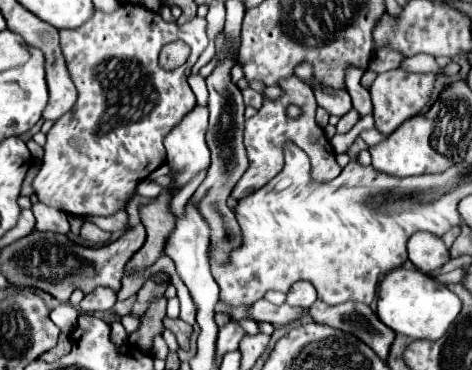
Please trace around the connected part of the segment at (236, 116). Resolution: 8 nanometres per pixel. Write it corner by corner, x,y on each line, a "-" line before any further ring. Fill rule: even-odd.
224,53
222,63
218,65
220,69
214,69
214,73
206,79
208,83
208,109
210,109
210,127
206,133
206,141
208,141
208,149
212,153
212,163
210,163
210,171
208,177
204,179
204,183
196,189
194,199
198,201
198,207
202,211
202,215
206,217
206,221
210,223
210,241
214,245
214,257
218,261
224,261
230,249
236,249
240,245
240,225
236,221
236,215
232,209
228,209
226,199
230,195
230,191
234,189
234,185
238,183
238,179
242,177
242,173
246,171
248,159
246,159
246,149
242,143
242,135
244,135
244,101
242,101
242,93
240,89
230,81
230,67
234,65
232,57

